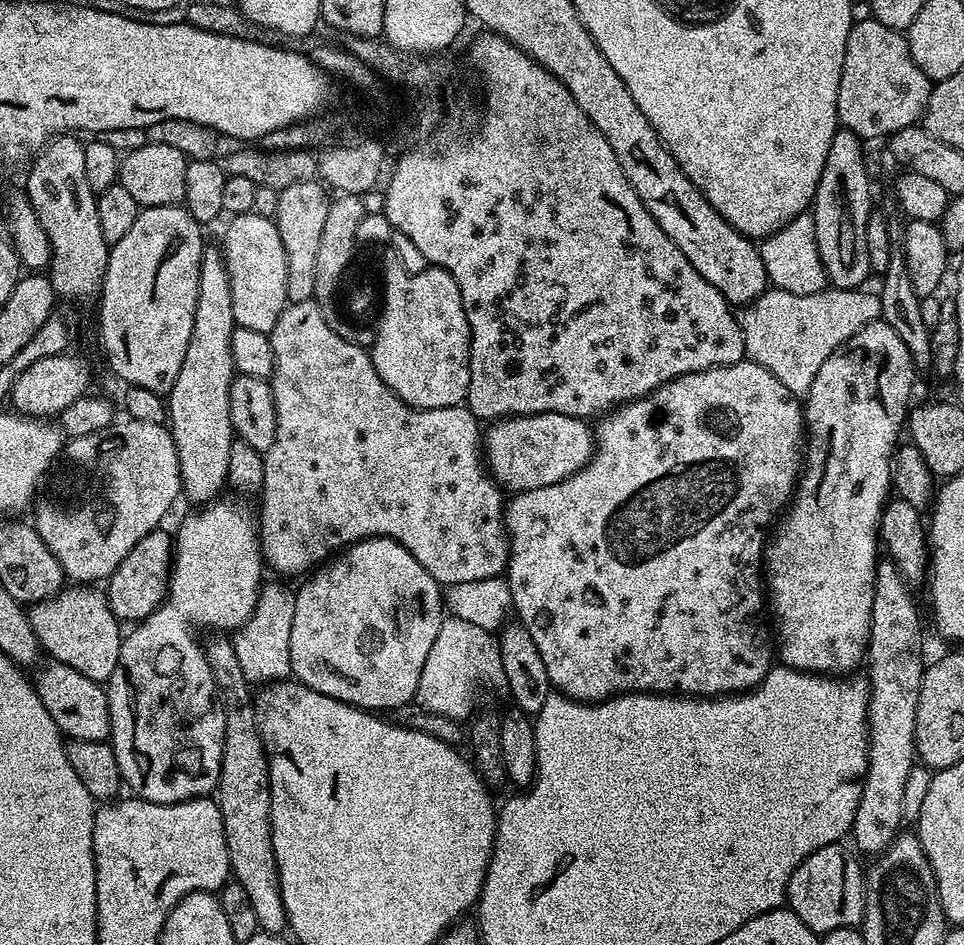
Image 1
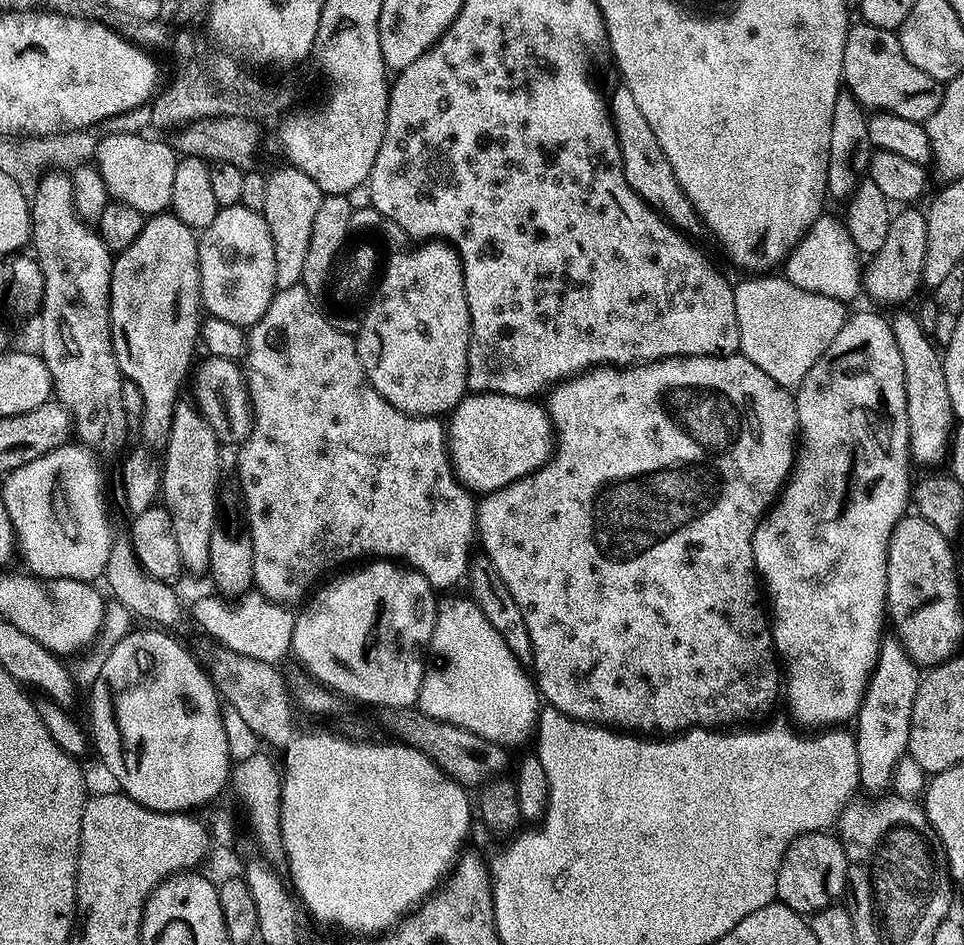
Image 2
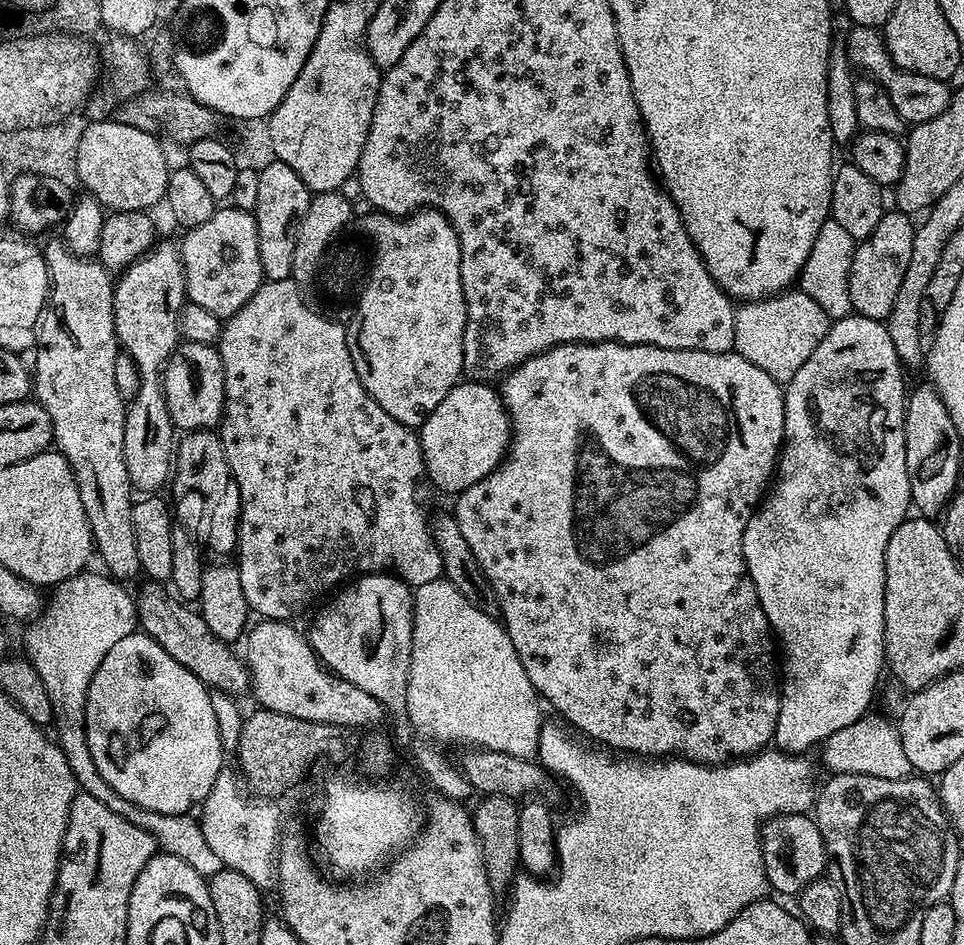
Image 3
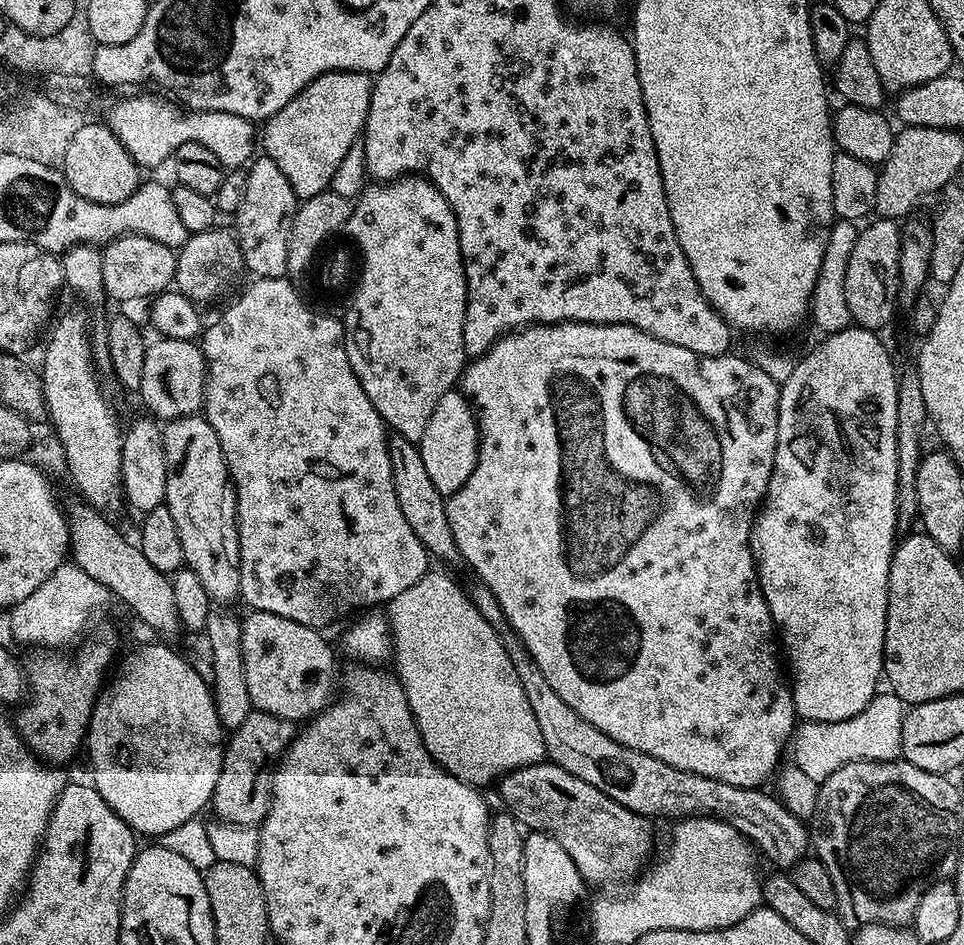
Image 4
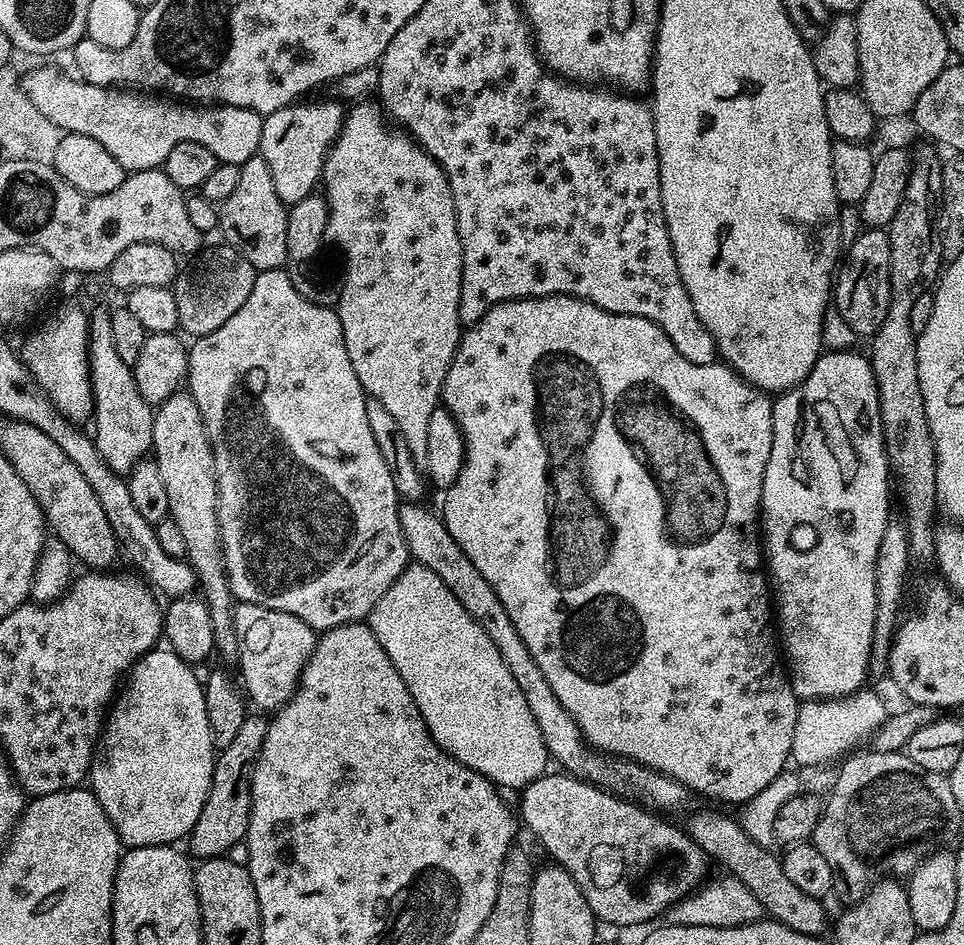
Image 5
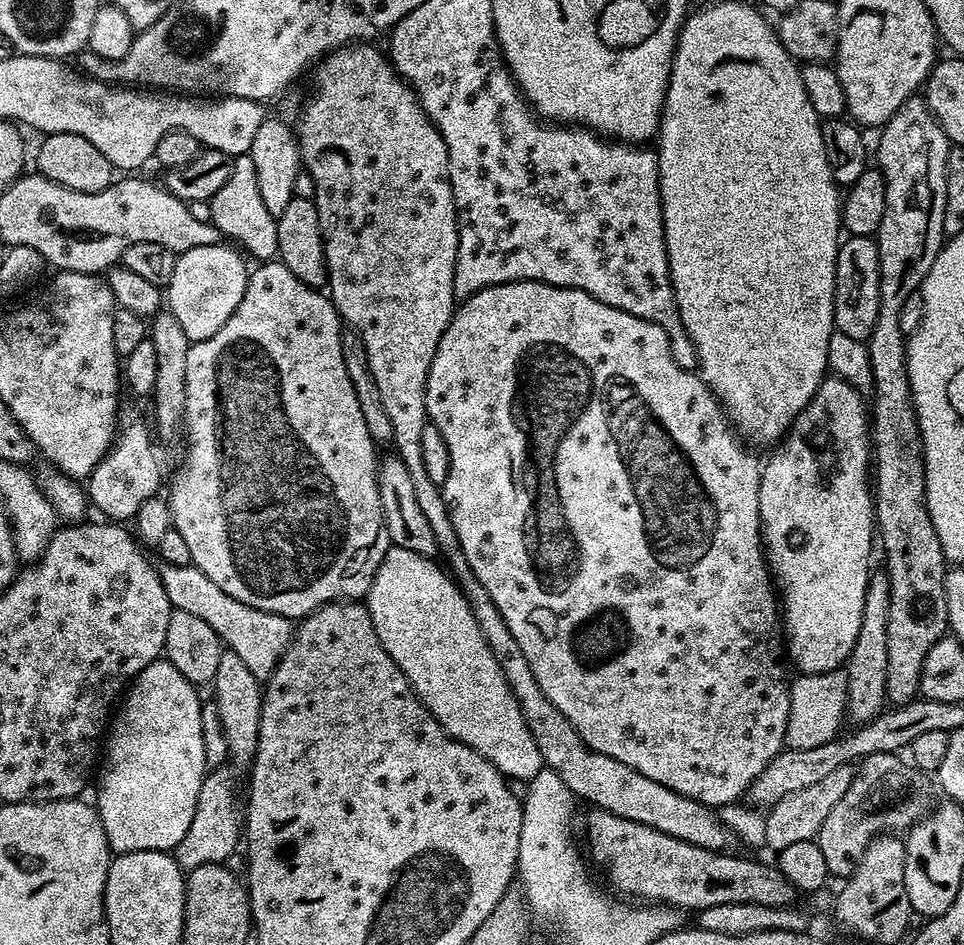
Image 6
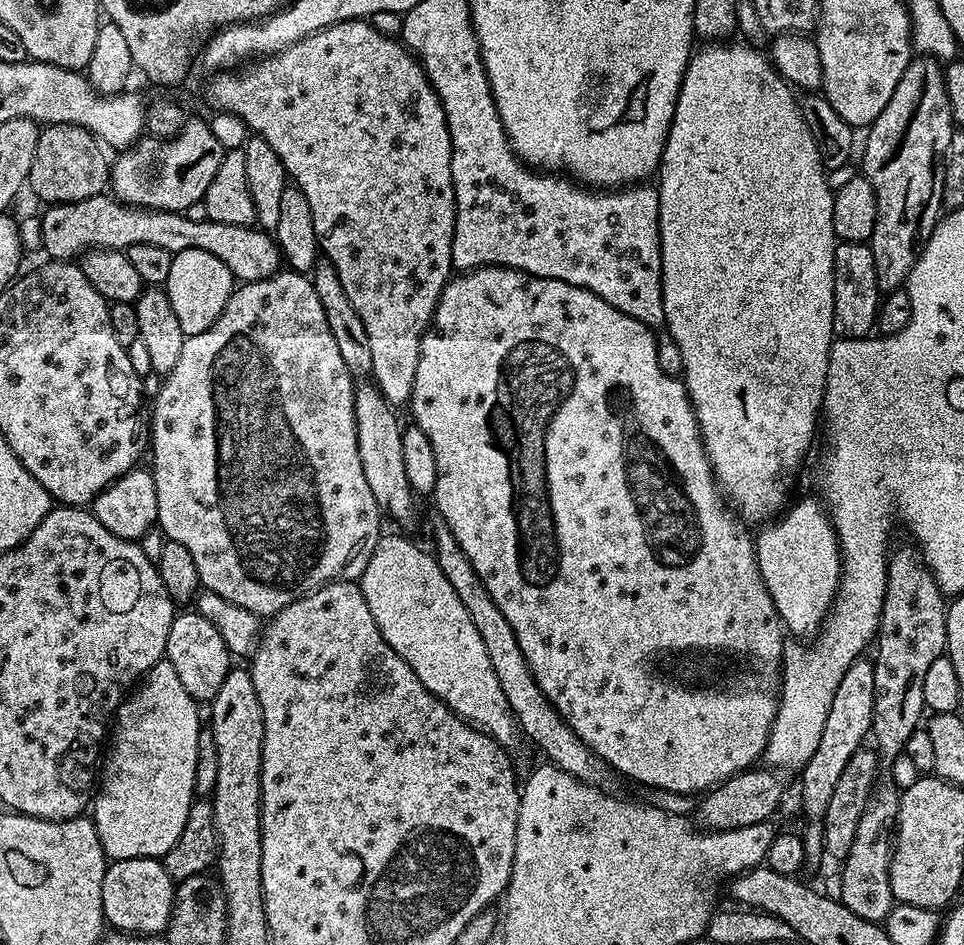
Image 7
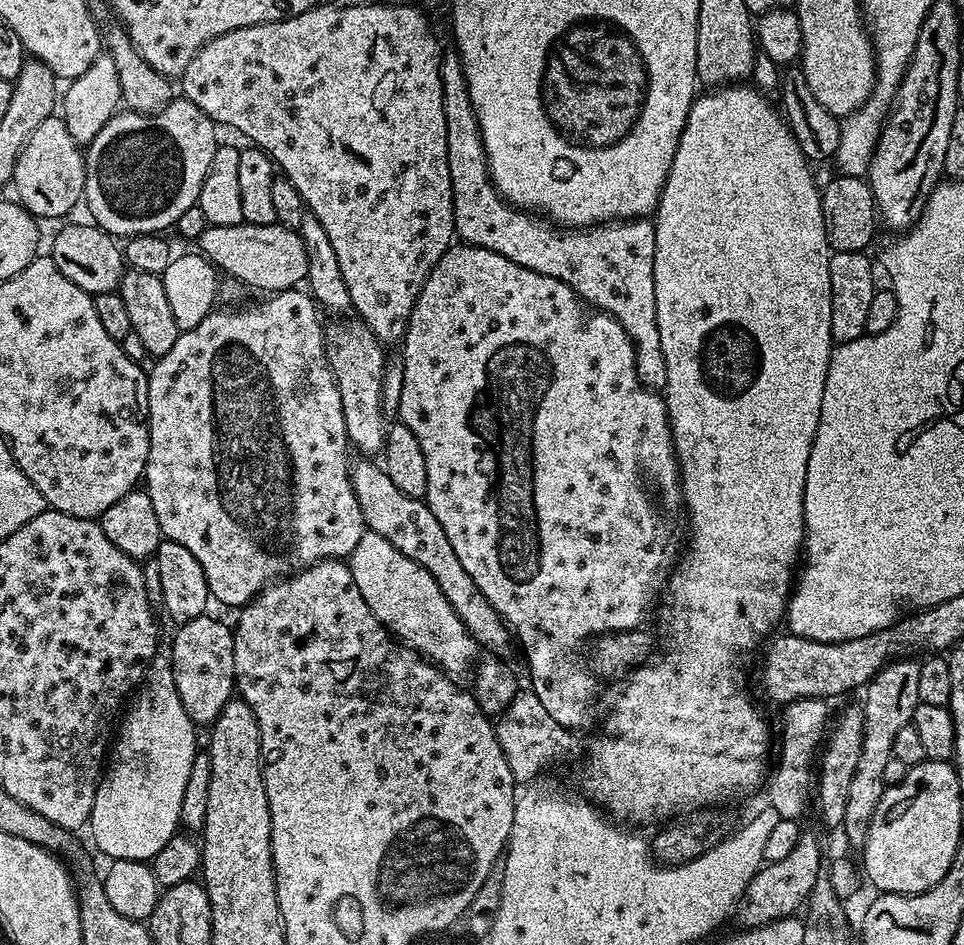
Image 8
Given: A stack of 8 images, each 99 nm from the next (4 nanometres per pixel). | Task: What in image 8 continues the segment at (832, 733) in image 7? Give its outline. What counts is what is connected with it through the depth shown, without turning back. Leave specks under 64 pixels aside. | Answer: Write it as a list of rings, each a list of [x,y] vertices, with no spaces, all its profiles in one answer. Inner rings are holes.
[[[801,831],[798,846],[794,846],[794,850],[790,850],[790,854],[786,854],[786,858],[781,861],[765,863],[764,867],[758,870],[758,874],[754,874],[750,886],[746,886],[744,898],[734,913],[735,919],[740,919],[739,927],[757,928],[787,916],[797,915],[807,905],[808,896],[820,873],[820,844],[814,833]]]

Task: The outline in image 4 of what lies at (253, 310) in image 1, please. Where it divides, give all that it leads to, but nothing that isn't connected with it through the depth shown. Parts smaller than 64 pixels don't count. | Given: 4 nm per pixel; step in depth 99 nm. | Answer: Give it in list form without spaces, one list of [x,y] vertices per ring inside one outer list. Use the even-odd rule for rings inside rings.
[[[217,226],[208,232],[189,235],[186,243],[178,249],[175,287],[200,306],[204,306],[207,300],[226,295],[246,272],[239,242],[231,231],[223,232],[222,228]]]

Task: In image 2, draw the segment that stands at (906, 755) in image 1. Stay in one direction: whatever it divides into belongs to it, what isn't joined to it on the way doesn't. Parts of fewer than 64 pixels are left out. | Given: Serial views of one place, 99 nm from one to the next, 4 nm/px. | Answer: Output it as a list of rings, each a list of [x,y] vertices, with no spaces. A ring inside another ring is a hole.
[[[895,638],[881,639],[876,668],[871,673],[868,689],[861,698],[856,728],[854,727],[861,789],[869,788],[870,791],[879,793],[884,790],[879,788],[884,788],[887,784],[889,787],[893,783],[896,764],[908,750],[914,694],[921,679],[921,669],[906,654],[900,641]]]

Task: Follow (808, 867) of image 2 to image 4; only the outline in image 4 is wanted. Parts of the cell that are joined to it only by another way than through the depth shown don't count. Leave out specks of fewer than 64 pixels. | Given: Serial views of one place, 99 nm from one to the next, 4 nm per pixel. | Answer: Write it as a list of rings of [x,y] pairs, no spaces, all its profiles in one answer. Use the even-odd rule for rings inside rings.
[[[473,584],[473,588],[467,589],[468,597],[474,602],[478,614],[482,614],[482,618],[494,626],[506,646],[506,654],[510,654],[510,662],[514,662],[518,682],[522,682],[522,694],[526,694],[526,699],[530,701],[538,730],[542,730],[544,754],[551,763],[562,766],[562,770],[574,774],[574,778],[582,778],[582,782],[594,786],[594,790],[602,790],[602,794],[639,816],[710,816],[725,820],[755,845],[763,859],[765,856],[770,863],[777,864],[780,867],[777,869],[790,870],[809,855],[809,825],[801,817],[790,814],[790,810],[786,810],[784,803],[771,791],[730,786],[714,778],[702,778],[702,774],[690,774],[686,770],[666,766],[662,758],[654,758],[650,754],[642,754],[642,750],[630,750],[630,746],[614,742],[614,738],[602,734],[598,726],[590,726],[582,714],[570,710],[570,706],[558,698],[554,686],[546,682],[546,674],[538,670],[538,662],[534,662],[516,631],[508,625],[502,606],[498,606],[498,598],[494,598],[485,584]]]

